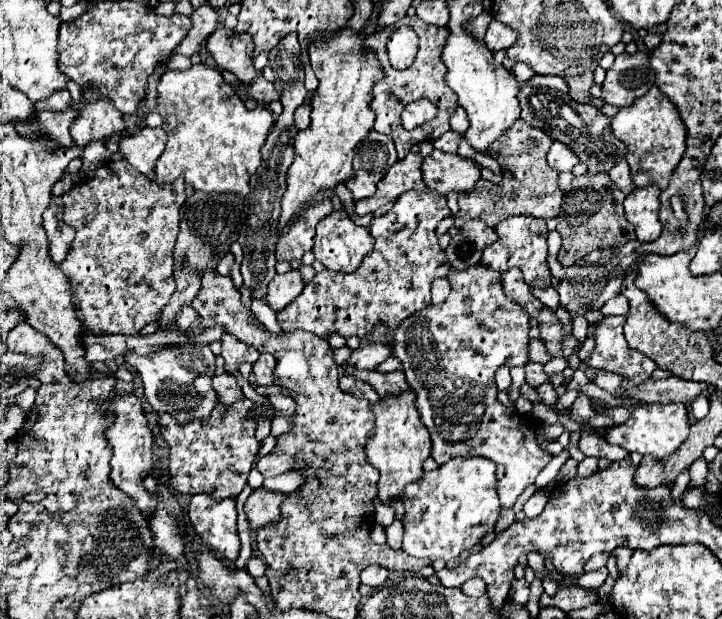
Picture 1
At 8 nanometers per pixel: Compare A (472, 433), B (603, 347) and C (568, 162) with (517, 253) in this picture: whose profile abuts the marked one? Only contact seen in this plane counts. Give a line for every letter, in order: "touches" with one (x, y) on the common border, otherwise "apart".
A: touches (490, 268)
B: apart
C: apart

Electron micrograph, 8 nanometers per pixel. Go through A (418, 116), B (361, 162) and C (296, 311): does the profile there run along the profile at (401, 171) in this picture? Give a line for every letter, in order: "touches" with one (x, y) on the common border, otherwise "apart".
A: apart
B: touches (378, 182)
C: touches (409, 191)

